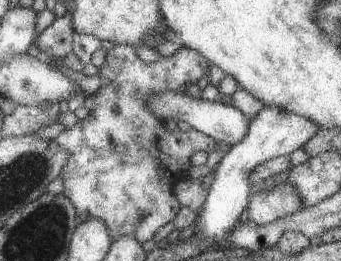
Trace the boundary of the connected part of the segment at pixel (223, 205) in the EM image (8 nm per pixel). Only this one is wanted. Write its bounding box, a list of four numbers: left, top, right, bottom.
[194,105,320,241]

